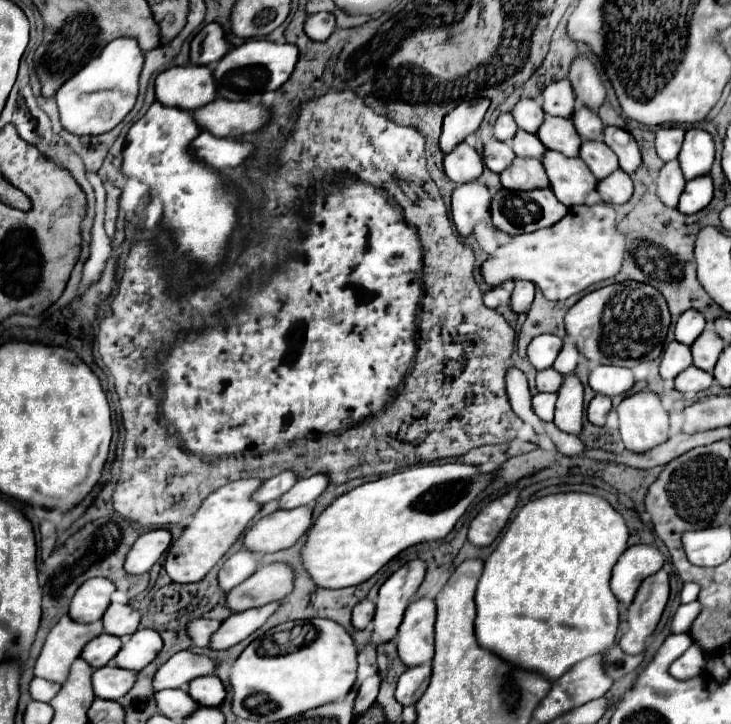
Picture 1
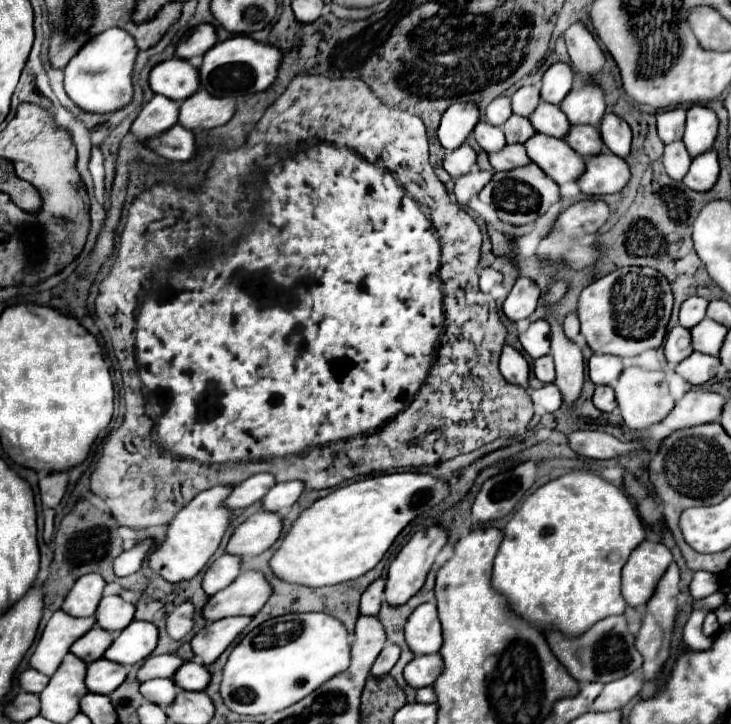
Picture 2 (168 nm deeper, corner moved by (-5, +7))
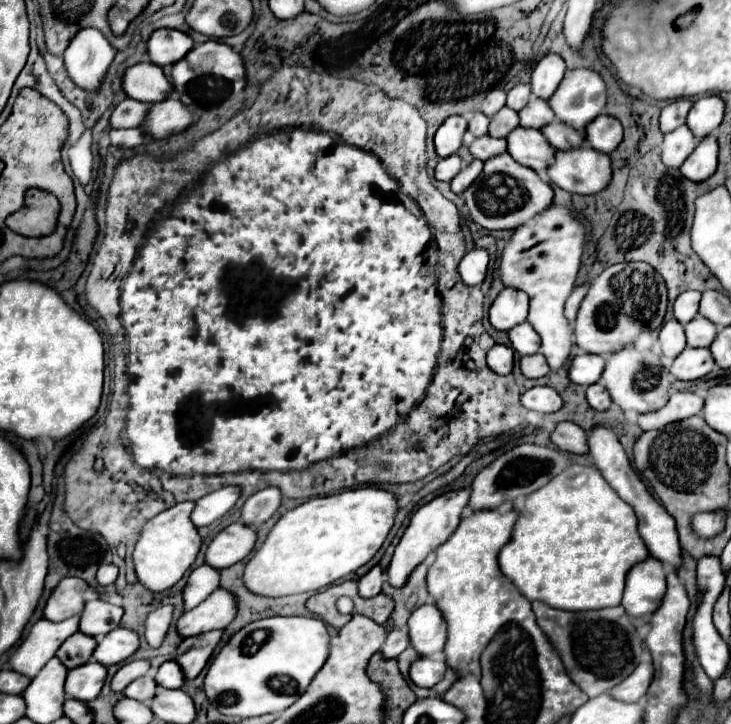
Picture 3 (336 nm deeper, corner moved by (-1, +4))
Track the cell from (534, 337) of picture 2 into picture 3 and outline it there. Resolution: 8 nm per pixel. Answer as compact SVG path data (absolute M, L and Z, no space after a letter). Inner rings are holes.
M524 321L524 323L516 325L514 329L510 329L508 335L510 335L510 341L512 341L512 349L518 351L520 355L538 353L540 337L538 337L538 333L534 331L534 327L528 321Z

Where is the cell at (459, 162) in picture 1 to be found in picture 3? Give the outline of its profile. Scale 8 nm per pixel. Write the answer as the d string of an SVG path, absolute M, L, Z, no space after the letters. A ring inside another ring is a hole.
M450 155L446 159L440 159L436 165L436 179L438 181L452 181L462 169L462 161L458 155Z

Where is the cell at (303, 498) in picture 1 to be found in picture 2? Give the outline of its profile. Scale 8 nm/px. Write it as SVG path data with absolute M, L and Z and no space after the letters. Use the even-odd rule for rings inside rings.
M294 480L294 482L278 482L262 498L262 510L276 512L276 514L286 512L298 500L302 490L304 490L304 484L298 482L298 480Z

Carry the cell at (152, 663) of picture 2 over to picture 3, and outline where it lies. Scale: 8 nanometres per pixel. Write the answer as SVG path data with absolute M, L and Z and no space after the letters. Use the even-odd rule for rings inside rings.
M146 659L126 663L126 665L114 675L114 679L112 679L112 689L114 689L114 691L124 691L134 679L144 677L144 675L148 673L148 669L150 669L150 661L146 661Z

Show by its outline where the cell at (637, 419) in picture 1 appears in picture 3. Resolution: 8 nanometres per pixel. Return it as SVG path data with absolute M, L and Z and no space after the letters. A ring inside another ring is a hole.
M626 347L626 349L614 353L606 361L606 369L598 383L602 383L608 389L612 401L616 405L620 405L620 409L624 413L628 413L628 411L640 413L640 415L652 413L652 411L662 409L668 403L668 389L670 389L668 373L660 367L658 361L654 361L654 359L644 361L644 355L634 347Z

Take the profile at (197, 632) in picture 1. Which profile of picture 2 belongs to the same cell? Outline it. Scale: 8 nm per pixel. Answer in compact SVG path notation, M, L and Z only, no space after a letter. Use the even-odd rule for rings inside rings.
M184 602L180 604L172 614L168 614L166 618L166 632L172 640L180 640L184 634L190 632L192 628L192 604L190 602Z

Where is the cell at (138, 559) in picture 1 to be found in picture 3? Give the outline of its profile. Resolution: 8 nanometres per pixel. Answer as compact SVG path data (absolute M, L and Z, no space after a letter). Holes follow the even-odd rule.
M112 563L110 565L100 565L100 569L96 573L96 581L100 585L114 585L116 577L118 577L118 567L112 565Z

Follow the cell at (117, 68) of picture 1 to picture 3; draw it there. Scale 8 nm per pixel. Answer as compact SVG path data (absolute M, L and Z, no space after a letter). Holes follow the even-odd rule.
M82 29L62 57L74 85L88 93L98 93L116 53L118 49L98 29Z

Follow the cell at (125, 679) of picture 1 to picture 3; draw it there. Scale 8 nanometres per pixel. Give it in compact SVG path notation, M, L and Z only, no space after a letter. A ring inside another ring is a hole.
M88 661L86 665L70 669L66 677L66 697L86 703L96 699L106 683L106 675L106 667L98 661Z

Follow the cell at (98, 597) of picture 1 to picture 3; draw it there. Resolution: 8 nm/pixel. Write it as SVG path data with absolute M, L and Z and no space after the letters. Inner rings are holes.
M64 577L54 593L50 595L44 617L50 621L64 621L68 617L80 615L84 609L84 593L90 589L86 581L80 581L80 577Z

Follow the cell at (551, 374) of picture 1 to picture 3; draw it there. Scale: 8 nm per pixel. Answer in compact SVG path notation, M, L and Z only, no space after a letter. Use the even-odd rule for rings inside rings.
M540 353L522 357L520 359L520 369L522 369L522 375L528 377L528 379L540 379L550 371L544 355L540 355Z

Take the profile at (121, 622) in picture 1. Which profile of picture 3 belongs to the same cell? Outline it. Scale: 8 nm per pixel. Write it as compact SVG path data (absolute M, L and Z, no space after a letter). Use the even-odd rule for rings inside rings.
M104 599L88 601L82 611L80 631L86 635L92 635L92 637L106 635L106 633L114 631L116 627L120 627L122 615L124 615L122 607L116 607Z

